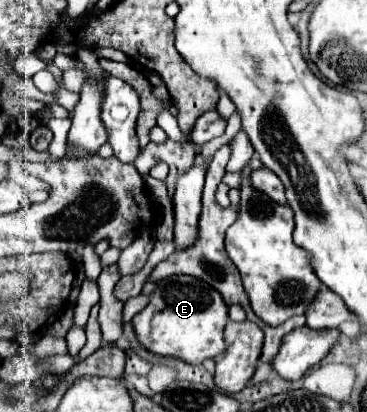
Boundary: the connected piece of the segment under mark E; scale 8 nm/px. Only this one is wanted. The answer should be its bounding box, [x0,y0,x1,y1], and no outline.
[132,276,228,364]

